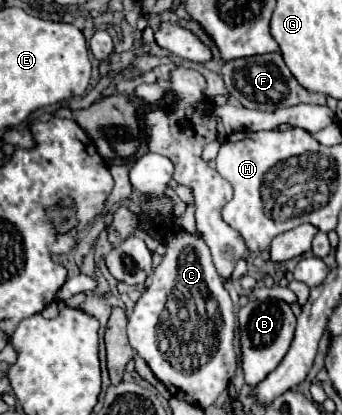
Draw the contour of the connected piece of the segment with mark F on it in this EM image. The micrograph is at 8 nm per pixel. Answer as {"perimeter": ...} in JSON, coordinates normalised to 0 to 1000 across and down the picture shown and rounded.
{"perimeter":[[[789,125],[766,135],[737,135],[737,140],[702,140],[702,145],[673,145],[649,164],[649,183],[661,198],[661,212],[678,227],[702,222],[702,246],[719,260],[760,260],[760,265],[807,265],[830,255],[860,255],[877,246],[895,251],[953,251],[947,227],[901,222],[871,202],[871,193],[848,178],[842,159],[825,145],[819,125]]]}

